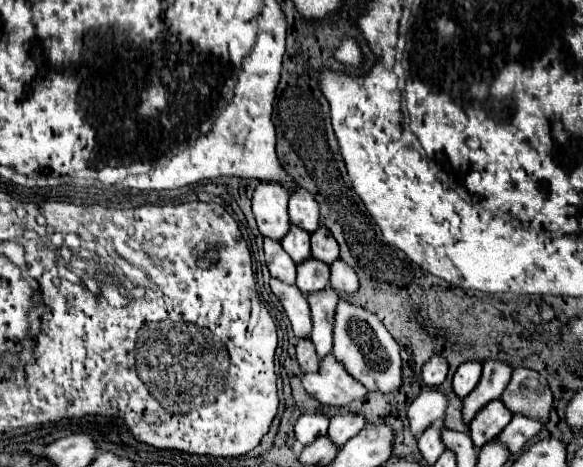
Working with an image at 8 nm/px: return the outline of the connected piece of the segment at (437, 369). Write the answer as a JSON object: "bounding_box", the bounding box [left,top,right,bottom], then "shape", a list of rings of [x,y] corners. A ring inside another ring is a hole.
{"bounding_box":[422,355,448,389],"shape":[[[434,355],[434,357],[422,367],[422,381],[424,381],[430,389],[434,389],[434,387],[438,387],[438,385],[444,383],[446,373],[448,373],[448,365],[446,365],[444,357]]]}

